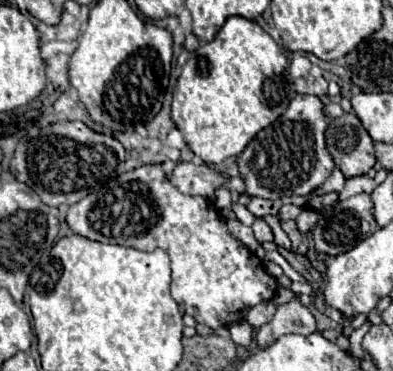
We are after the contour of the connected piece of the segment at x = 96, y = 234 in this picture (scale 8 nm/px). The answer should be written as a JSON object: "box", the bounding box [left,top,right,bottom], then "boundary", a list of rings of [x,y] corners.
{"box":[65,164,277,330],"boundary":[[[157,164],[139,166],[131,172],[125,172],[111,180],[103,190],[93,192],[83,200],[75,202],[73,206],[69,206],[65,222],[75,234],[85,236],[89,240],[131,246],[139,250],[163,248],[171,260],[171,296],[177,304],[185,308],[187,314],[191,314],[201,324],[205,322],[213,330],[219,326],[243,322],[249,308],[275,296],[277,280],[265,272],[261,260],[245,244],[241,244],[229,234],[217,208],[201,196],[187,196],[179,192],[169,182],[163,168]]]}

